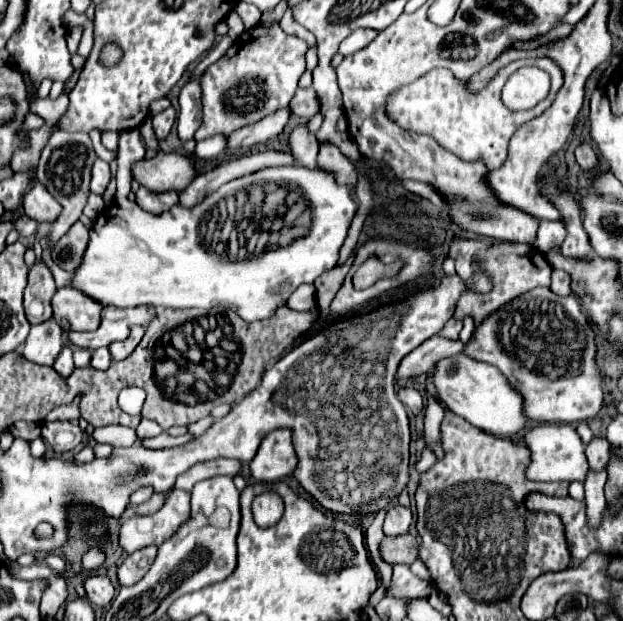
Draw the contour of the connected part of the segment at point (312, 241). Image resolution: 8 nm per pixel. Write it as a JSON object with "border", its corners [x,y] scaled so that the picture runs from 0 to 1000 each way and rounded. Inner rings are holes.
{"border":[[[432,271],[429,293],[457,293],[490,309],[502,335],[499,374],[490,383],[457,399],[422,406],[419,412],[358,419],[319,386],[323,357],[332,338],[345,332],[345,309],[310,335],[284,325],[262,345],[233,341],[217,325],[185,316],[178,332],[169,335],[172,341],[162,341],[146,367],[133,425],[124,432],[114,461],[162,490],[181,490],[188,496],[342,496],[348,490],[368,490],[396,519],[435,512],[483,457],[506,454],[509,444],[541,425],[544,399],[557,383],[573,325],[563,316],[567,300],[541,296],[538,280],[512,271]]]}

